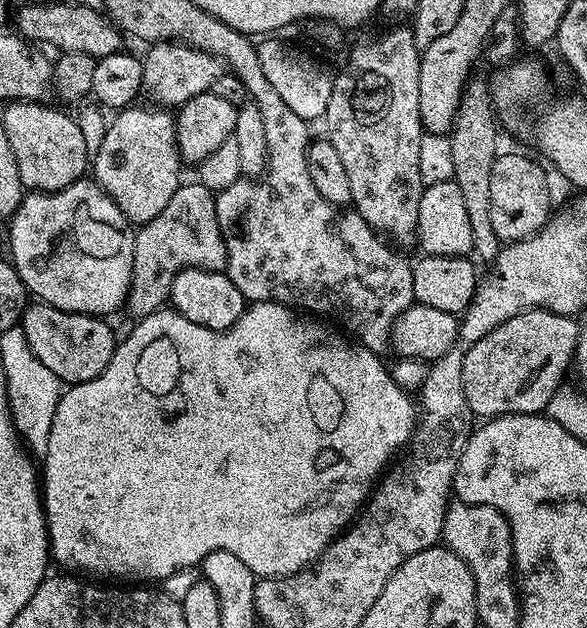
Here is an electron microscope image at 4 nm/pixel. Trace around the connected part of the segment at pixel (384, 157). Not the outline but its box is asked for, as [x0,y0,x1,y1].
[323,27,423,245]

